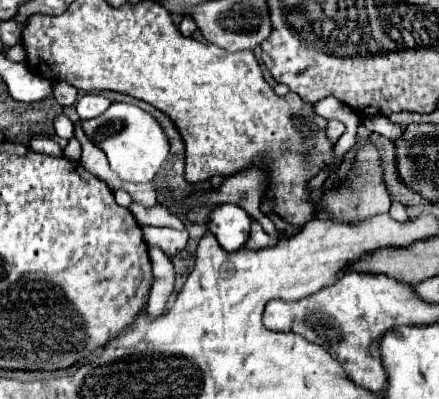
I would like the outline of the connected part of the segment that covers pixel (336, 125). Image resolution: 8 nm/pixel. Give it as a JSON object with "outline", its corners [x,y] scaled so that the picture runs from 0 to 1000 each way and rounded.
{"outline":[[[747,303],[747,313],[743,313],[743,343],[747,343],[756,358],[765,358],[784,328],[788,328],[788,318],[784,318],[784,308],[774,308],[774,303]]]}

